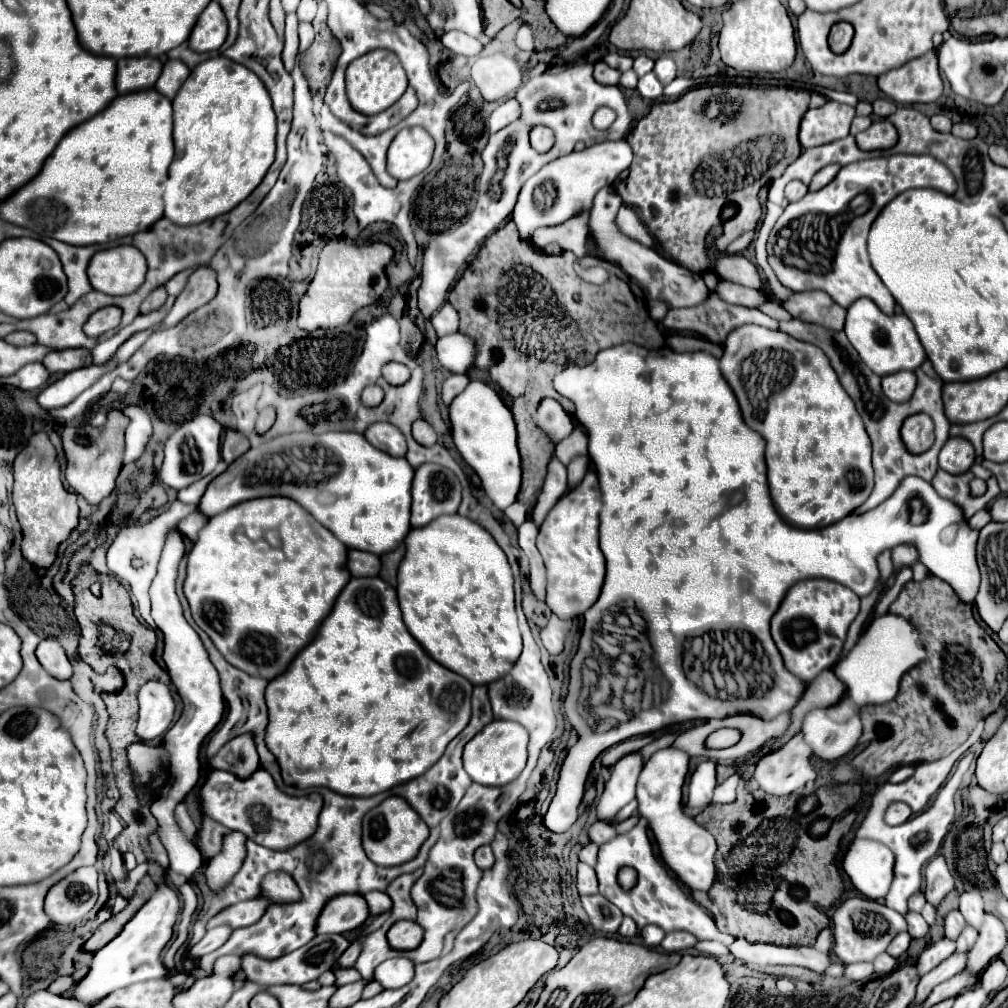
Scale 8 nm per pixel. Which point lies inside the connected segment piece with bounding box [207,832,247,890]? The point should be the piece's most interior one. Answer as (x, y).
(221, 868)

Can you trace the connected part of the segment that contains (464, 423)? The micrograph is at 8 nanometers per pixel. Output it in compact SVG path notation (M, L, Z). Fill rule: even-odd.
M469 382L469 386L451 404L453 440L465 462L479 474L485 494L491 502L505 510L517 500L521 486L521 458L517 450L517 430L509 406L497 390L485 382Z

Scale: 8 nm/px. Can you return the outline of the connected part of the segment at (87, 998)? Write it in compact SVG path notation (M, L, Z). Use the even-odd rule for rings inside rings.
M155 884L155 892L151 894L151 898L123 926L123 930L115 936L115 940L111 940L107 946L103 946L101 950L95 952L93 966L91 966L89 974L73 990L75 1000L95 1004L117 988L131 986L131 984L143 982L143 980L165 978L169 972L161 964L159 954L165 948L165 944L171 940L177 912L179 912L177 892L167 884Z

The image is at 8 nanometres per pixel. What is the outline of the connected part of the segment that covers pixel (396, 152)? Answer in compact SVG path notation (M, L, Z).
M403 128L387 150L387 172L395 180L421 174L433 156L433 138L423 128Z

